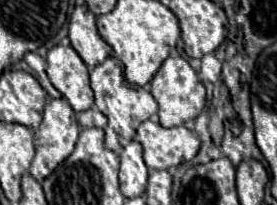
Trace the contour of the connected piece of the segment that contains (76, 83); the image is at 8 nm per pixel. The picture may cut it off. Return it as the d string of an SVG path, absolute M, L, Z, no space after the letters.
M54 45L46 55L46 73L52 85L62 93L74 111L86 111L94 105L94 93L88 81L88 67L70 45Z

